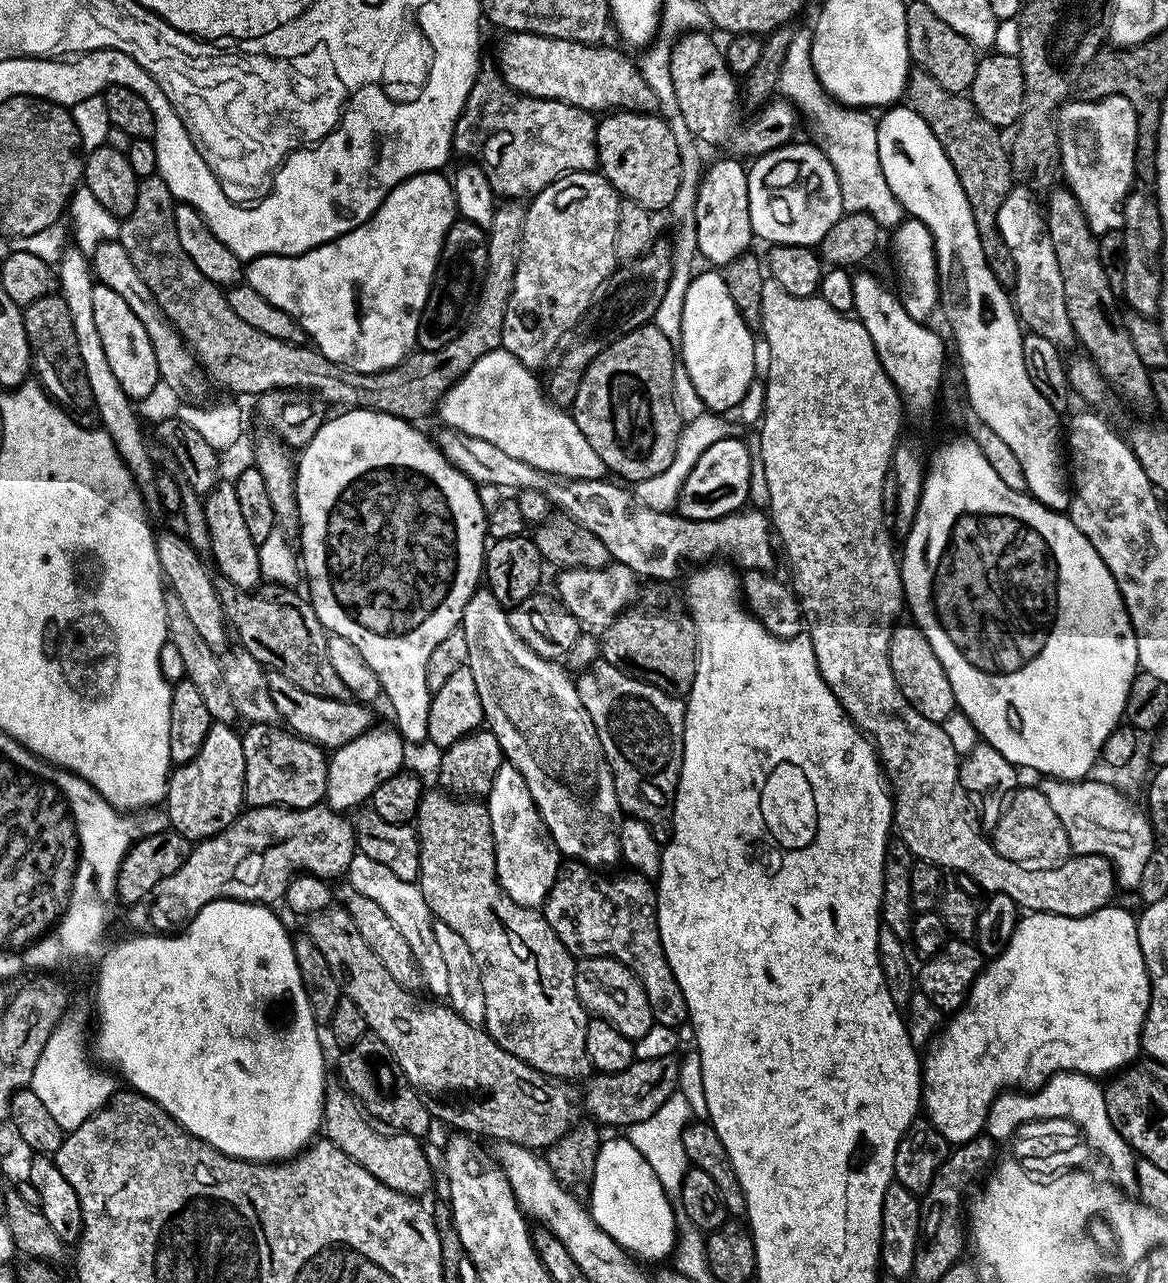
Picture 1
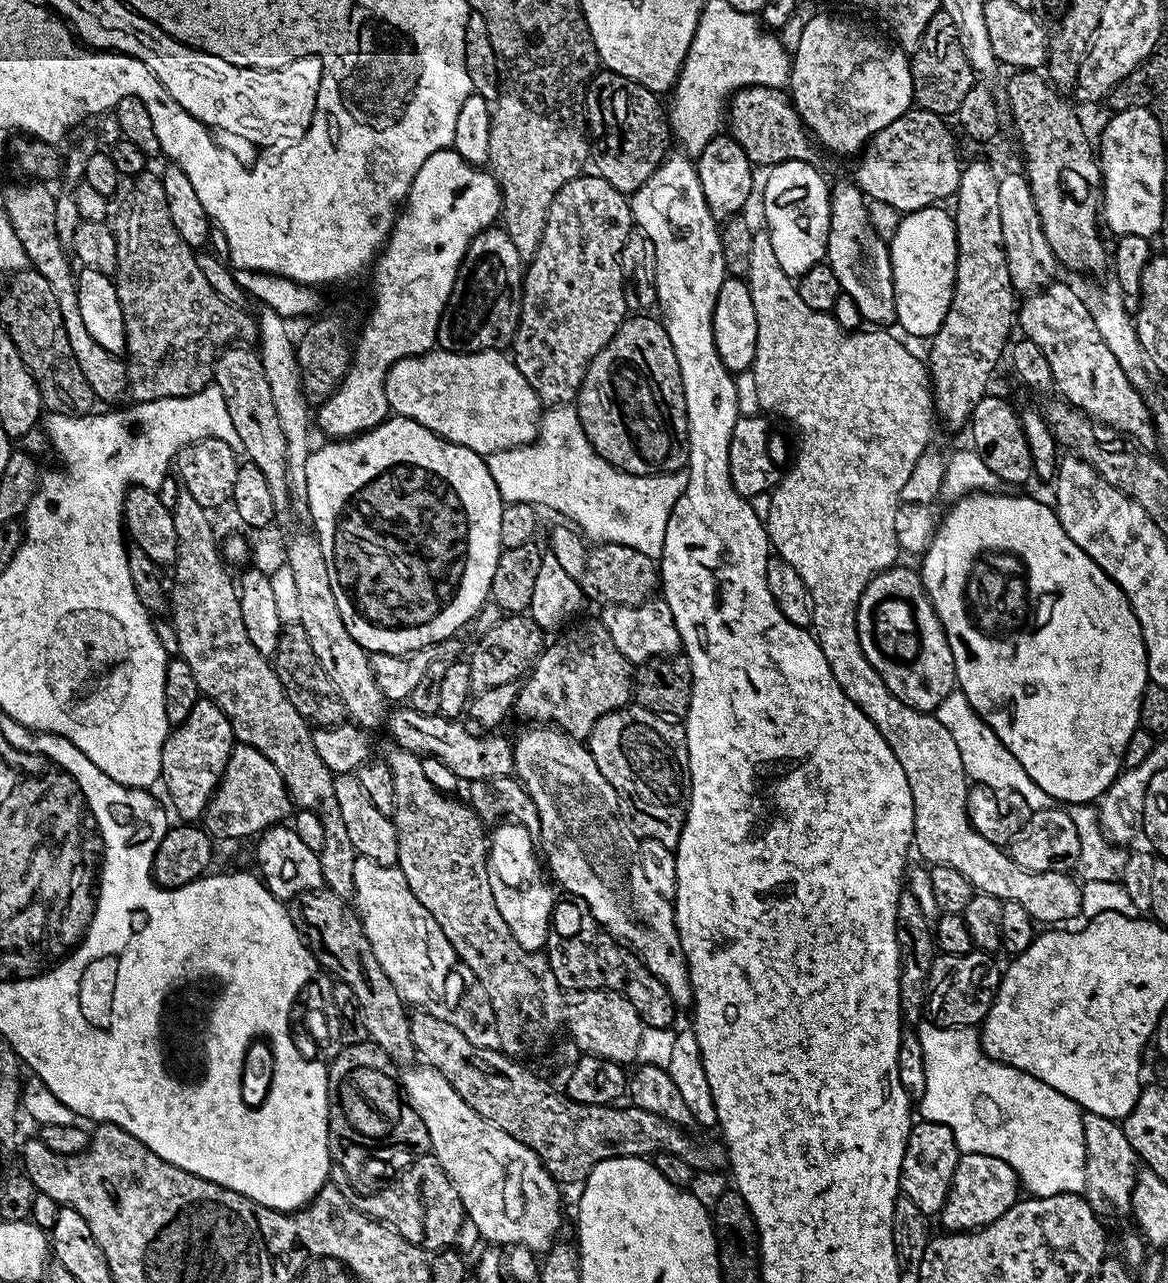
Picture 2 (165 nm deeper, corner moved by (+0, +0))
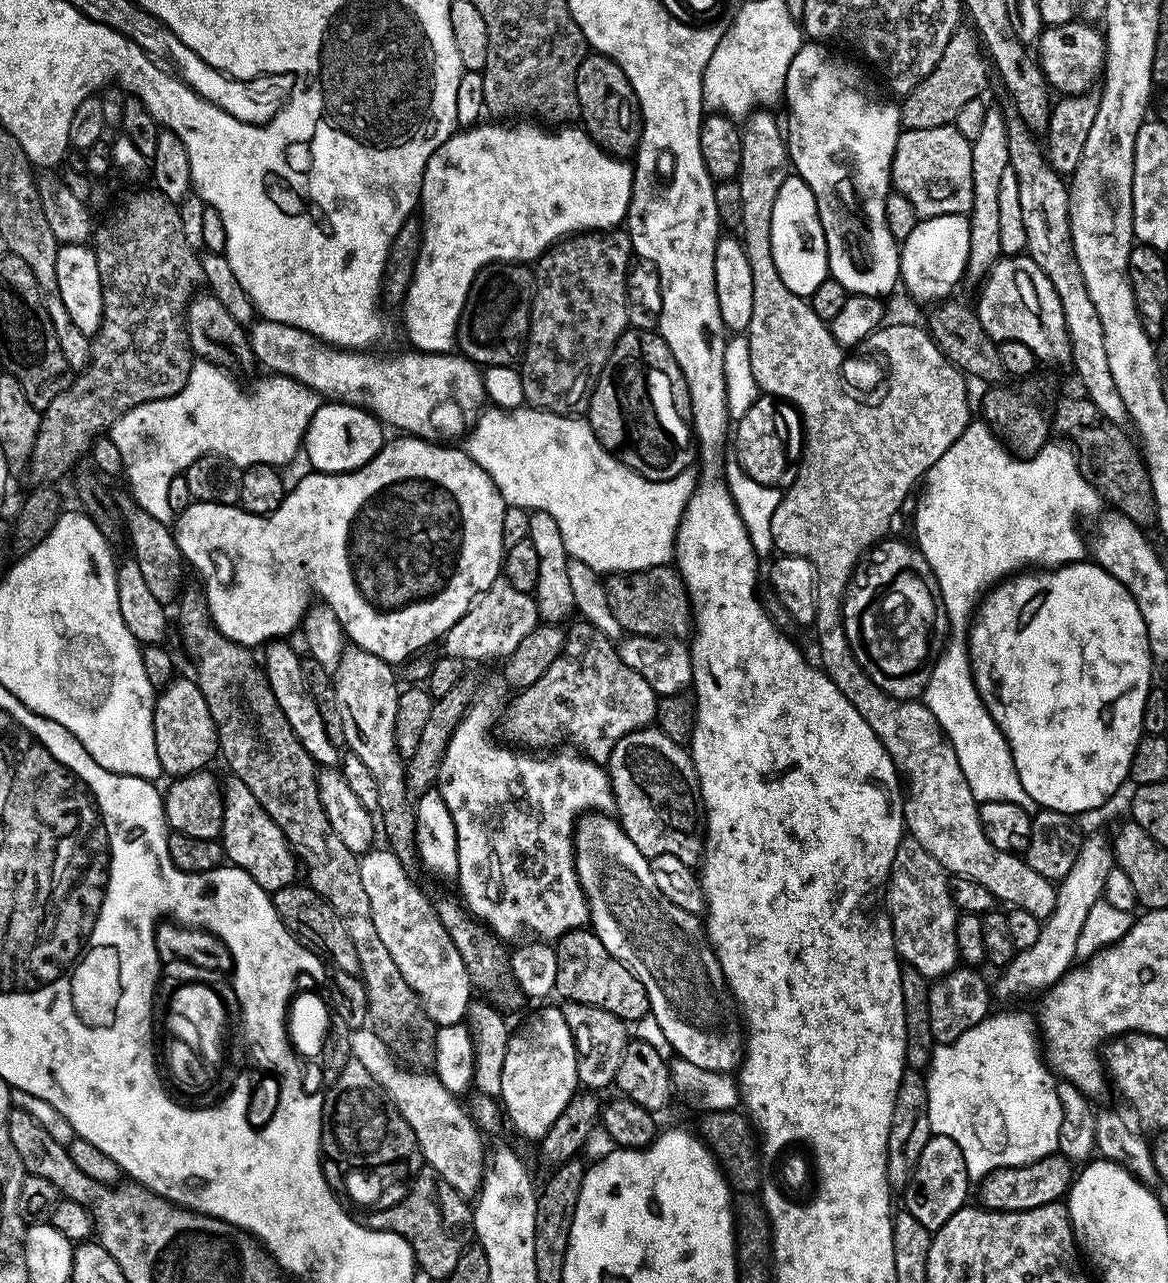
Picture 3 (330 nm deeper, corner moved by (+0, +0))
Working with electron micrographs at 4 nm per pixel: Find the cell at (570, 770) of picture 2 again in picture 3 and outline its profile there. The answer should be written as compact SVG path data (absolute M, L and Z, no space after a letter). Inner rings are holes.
M585 814L580 817L574 829L574 855L576 858L576 873L580 879L582 890L588 899L588 918L591 931L596 933L596 937L600 939L602 946L606 946L606 950L610 950L610 954L623 962L638 978L638 982L642 982L642 986L646 986L648 1011L658 1020L659 1026L661 1026L663 1033L666 1034L667 1041L670 1042L673 1053L677 1057L685 1059L686 1062L692 1062L695 1066L700 1066L704 1070L727 1074L735 1073L739 1069L740 1061L744 1059L746 1029L742 1023L742 1013L735 998L732 997L726 978L722 974L722 966L718 962L712 943L708 940L708 933L701 917L674 906L674 902L670 902L670 898L663 896L658 890L658 886L654 886L654 874L650 874L650 866L648 865L649 857L644 856L642 850L638 850L638 846L634 846L634 842L630 842L630 838L626 835L624 829L611 815Z

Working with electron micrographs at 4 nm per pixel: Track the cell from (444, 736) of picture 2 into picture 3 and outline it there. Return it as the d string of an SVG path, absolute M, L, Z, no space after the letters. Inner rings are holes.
M577 622L572 632L570 628L562 654L554 658L550 670L515 696L502 712L502 728L504 724L509 741L517 740L512 742L528 750L548 750L552 743L569 740L573 749L601 766L607 765L614 746L626 734L655 721L658 703L650 682L622 662L614 641L583 622Z

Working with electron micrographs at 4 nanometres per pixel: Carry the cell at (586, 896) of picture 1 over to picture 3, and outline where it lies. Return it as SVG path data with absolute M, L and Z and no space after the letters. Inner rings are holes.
M587 927L578 928L575 932L568 932L565 936L561 936L559 940L555 941L554 947L557 956L555 991L564 995L565 1001L573 1004L598 1006L625 1022L635 1022L649 1013L646 986L642 986L642 982L638 982L638 978L632 971L618 958L614 958L610 954L610 950L606 950L606 946L602 946L602 942L596 937L595 932Z

